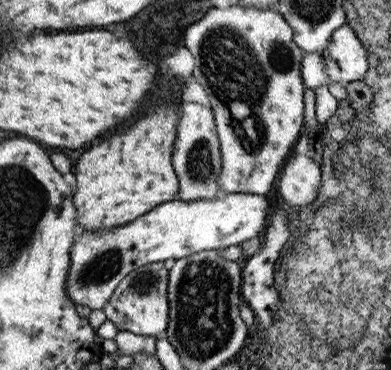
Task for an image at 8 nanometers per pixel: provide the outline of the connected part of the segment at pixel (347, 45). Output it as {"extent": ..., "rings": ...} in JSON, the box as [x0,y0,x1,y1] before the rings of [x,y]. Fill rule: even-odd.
{"extent":[320,23,366,85],"rings":[[[345,23],[330,34],[320,54],[323,73],[329,83],[345,85],[350,81],[362,80],[366,73],[366,50],[357,38],[356,29]]]}

